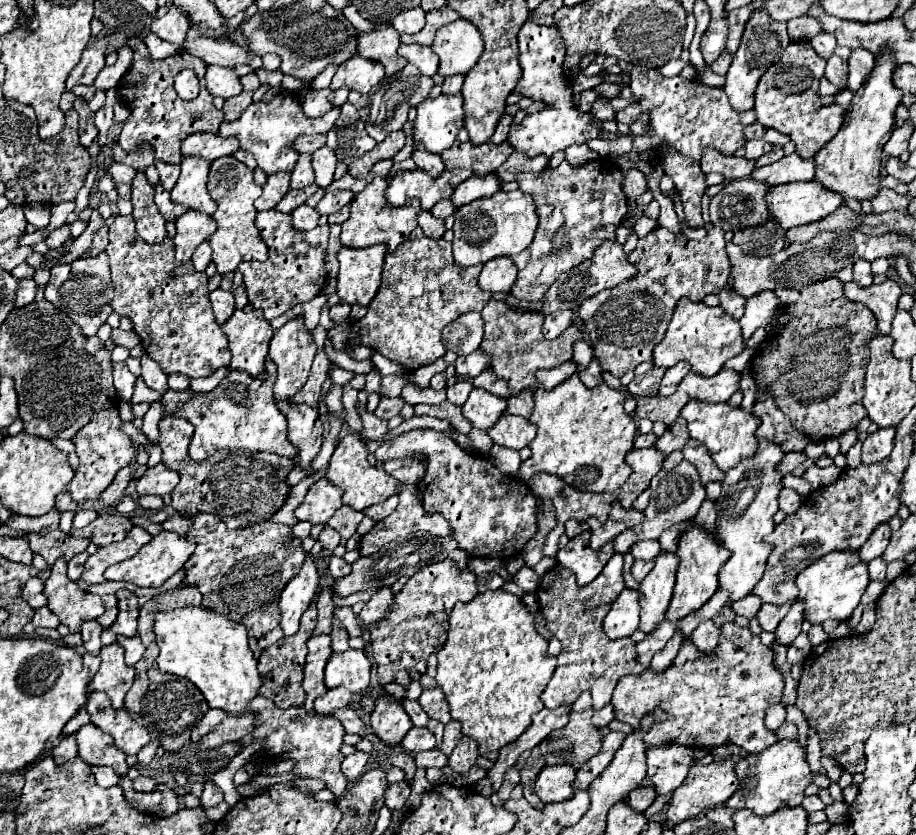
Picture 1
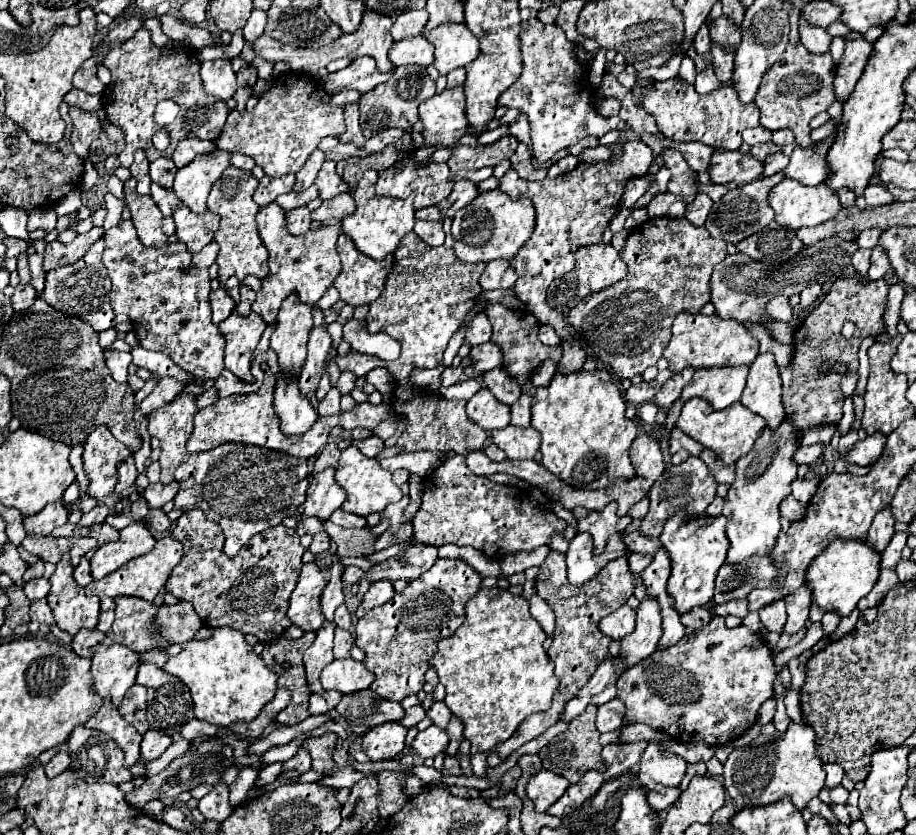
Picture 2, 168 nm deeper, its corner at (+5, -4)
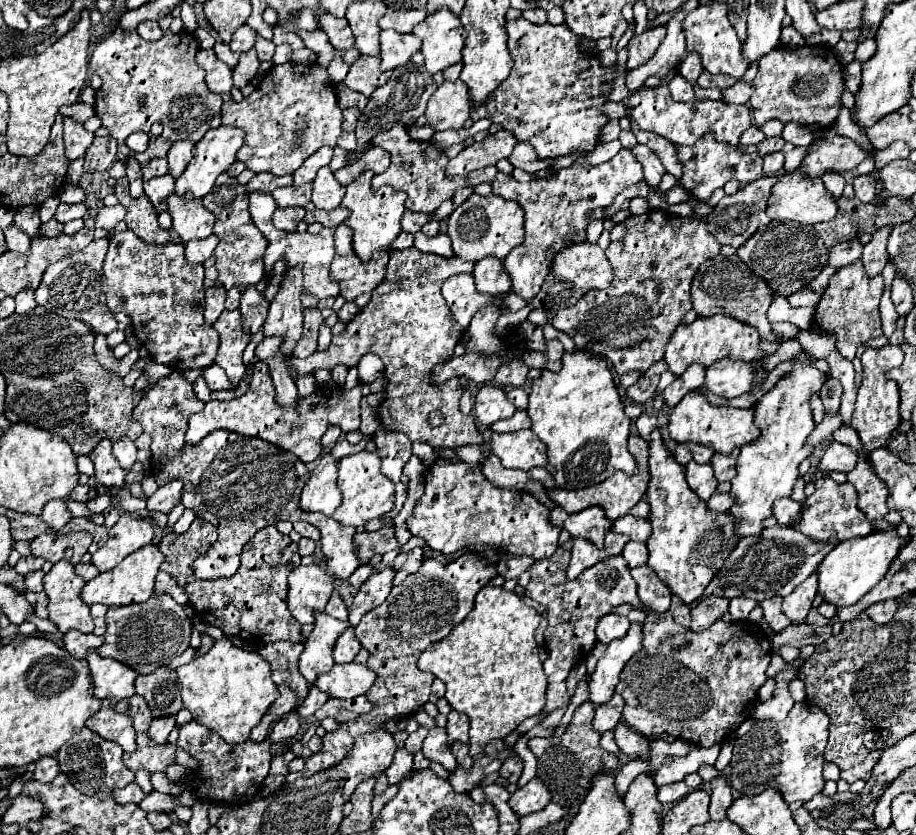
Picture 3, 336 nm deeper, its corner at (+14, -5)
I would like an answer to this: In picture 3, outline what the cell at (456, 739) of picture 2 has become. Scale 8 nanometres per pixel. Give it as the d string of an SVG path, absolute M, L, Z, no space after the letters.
M450 711L450 713L448 713L446 731L448 731L448 741L450 741L450 743L454 743L454 741L468 743L468 717L466 717L464 713Z

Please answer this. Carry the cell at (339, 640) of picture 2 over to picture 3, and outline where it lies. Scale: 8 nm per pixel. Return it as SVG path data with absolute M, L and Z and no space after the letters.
M348 627L346 633L342 633L342 637L338 637L338 645L334 647L334 659L336 659L336 663L352 663L360 649L362 649L362 645L358 643L358 639L354 635L354 627Z

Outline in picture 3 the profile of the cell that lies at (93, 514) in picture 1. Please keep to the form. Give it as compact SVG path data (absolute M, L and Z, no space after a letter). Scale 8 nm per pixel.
M106 493L106 495L96 495L96 497L90 499L86 505L88 505L90 513L102 513L102 511L110 505L110 495L108 495L108 493Z

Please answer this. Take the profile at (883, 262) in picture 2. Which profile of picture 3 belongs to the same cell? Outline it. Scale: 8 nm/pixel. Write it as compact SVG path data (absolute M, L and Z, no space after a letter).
M886 225L882 229L878 229L872 237L872 241L864 247L864 255L862 255L862 261L864 261L864 269L868 273L868 277L874 277L874 275L880 275L884 265L888 263L888 251L886 251L886 243L888 243L888 237L892 233L892 225Z

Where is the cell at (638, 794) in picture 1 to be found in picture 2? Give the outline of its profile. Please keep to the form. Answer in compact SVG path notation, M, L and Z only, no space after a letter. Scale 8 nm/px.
M657 786L655 790L647 792L647 802L655 812L667 810L675 800L679 798L679 790L677 788L667 788L667 786Z

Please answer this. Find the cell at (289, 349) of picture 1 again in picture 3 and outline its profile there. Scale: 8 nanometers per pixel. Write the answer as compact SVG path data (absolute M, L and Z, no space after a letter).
M290 267L280 283L278 293L274 295L268 317L264 323L264 335L268 337L286 337L282 353L292 353L296 341L302 335L302 267Z

